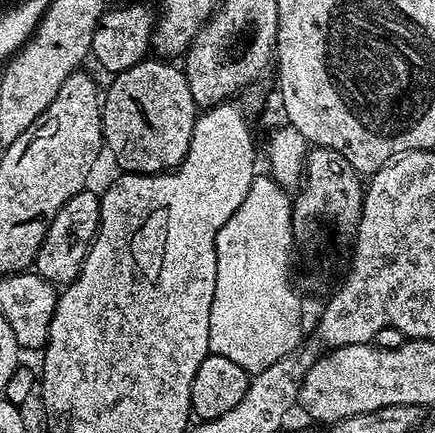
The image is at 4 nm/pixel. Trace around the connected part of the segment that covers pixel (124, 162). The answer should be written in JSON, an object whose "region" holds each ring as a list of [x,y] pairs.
{"region":[[[145,59],[139,61],[134,67],[130,67],[126,71],[115,74],[111,78],[112,81],[106,85],[106,92],[102,97],[102,116],[104,118],[104,144],[107,152],[112,152],[112,157],[116,160],[117,170],[126,173],[166,173],[182,163],[182,159],[186,159],[188,148],[190,147],[190,139],[194,135],[194,127],[198,116],[198,106],[194,103],[194,95],[190,95],[190,83],[186,83],[186,75],[183,68],[179,64],[171,65],[171,60],[156,59],[160,61],[152,61],[153,59]]]}

